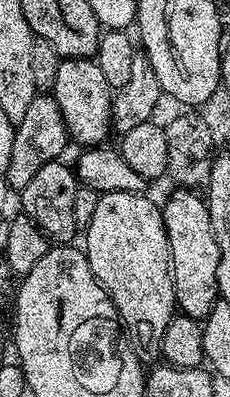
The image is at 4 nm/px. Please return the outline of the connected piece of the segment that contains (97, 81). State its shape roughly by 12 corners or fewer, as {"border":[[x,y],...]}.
{"border":[[61,58],[50,91],[68,137],[96,148],[113,91],[92,58]]}

